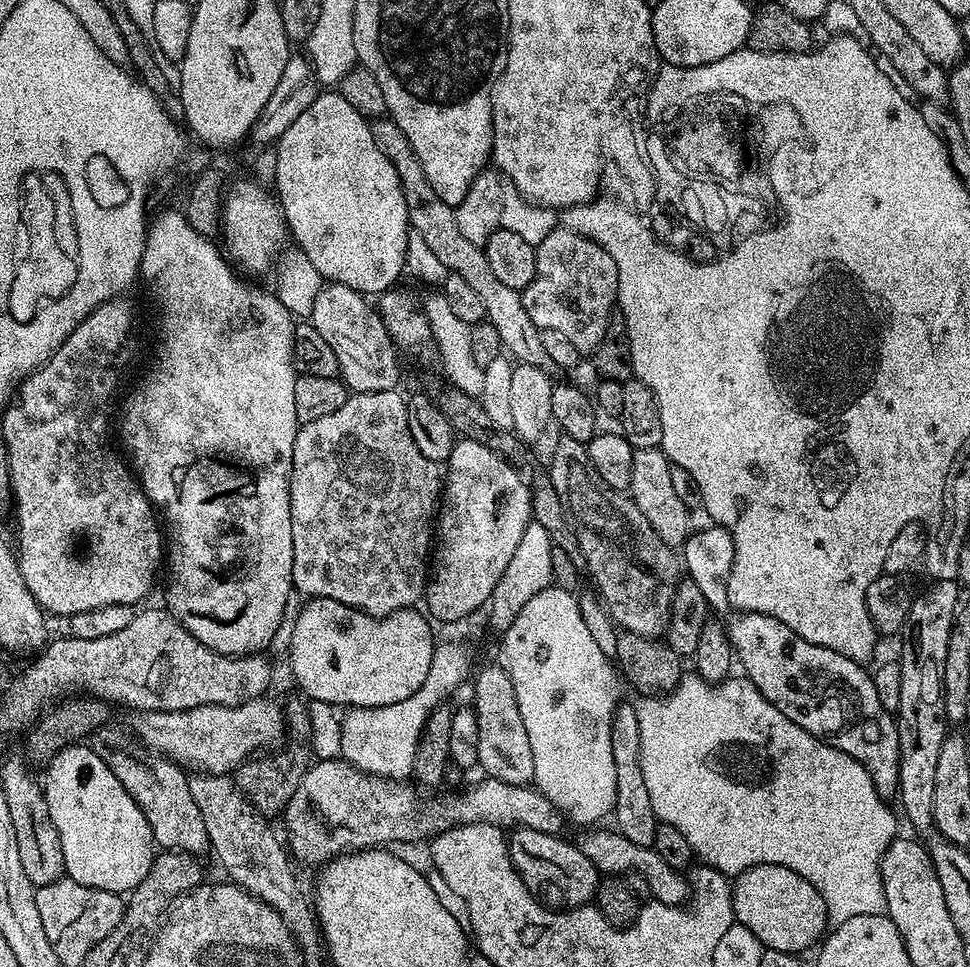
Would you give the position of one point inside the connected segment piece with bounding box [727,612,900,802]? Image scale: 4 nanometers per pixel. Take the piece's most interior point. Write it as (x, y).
(828, 695)

